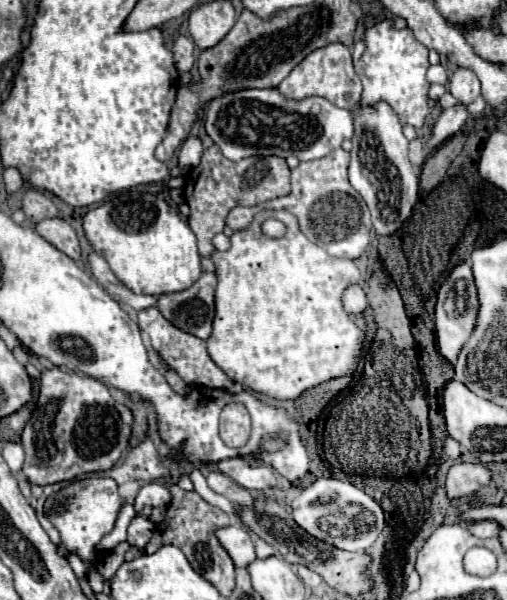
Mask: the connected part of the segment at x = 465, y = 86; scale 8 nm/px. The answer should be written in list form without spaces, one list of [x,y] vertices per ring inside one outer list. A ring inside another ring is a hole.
[[[456,68],[448,82],[448,90],[454,98],[458,98],[462,104],[470,104],[480,96],[480,82],[472,70],[466,68]]]

